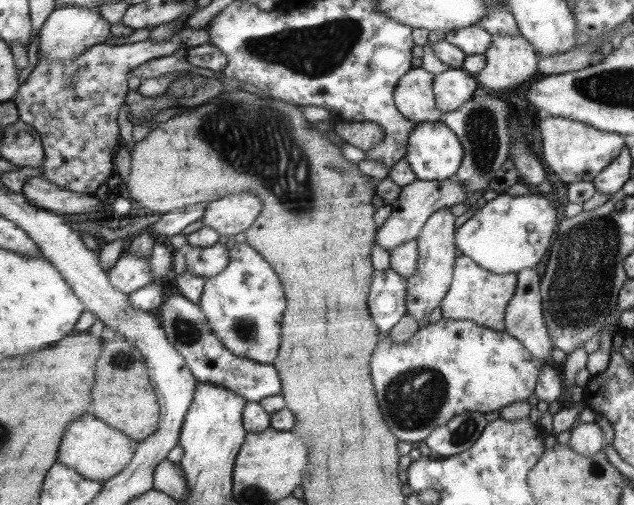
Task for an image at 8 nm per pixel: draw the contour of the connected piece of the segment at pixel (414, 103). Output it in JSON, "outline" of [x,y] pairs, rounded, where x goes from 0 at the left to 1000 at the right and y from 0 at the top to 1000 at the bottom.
{"outline":[[[650,133],[623,176],[623,210],[650,244],[696,240],[699,222],[691,214],[681,182],[680,143],[666,133]]]}

